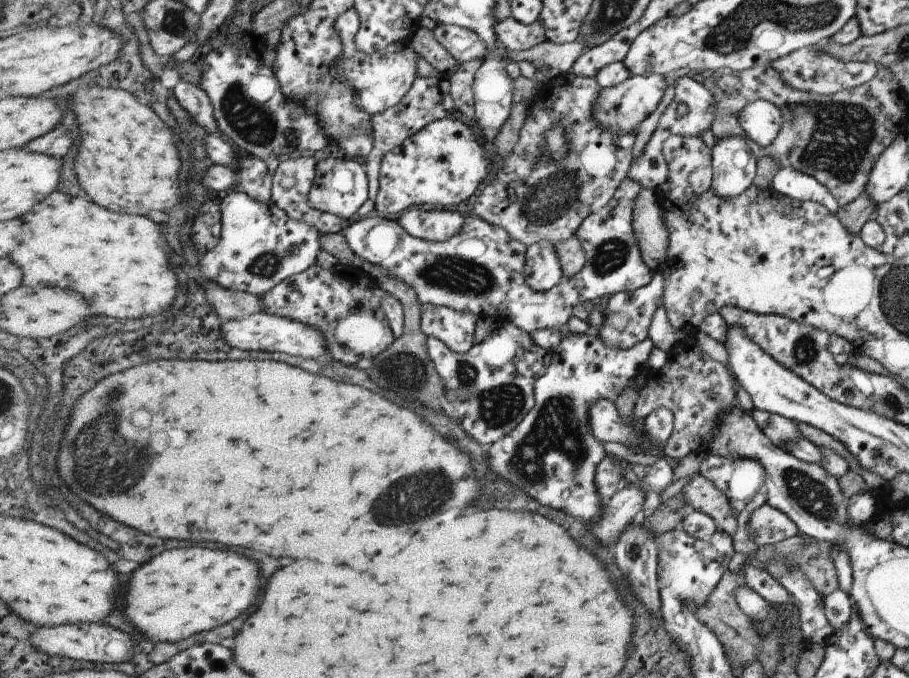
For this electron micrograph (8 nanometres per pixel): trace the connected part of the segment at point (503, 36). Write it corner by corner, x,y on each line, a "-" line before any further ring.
511,16
498,20
496,30
500,44
511,51
524,51
546,40
546,30
541,18
533,26
528,26

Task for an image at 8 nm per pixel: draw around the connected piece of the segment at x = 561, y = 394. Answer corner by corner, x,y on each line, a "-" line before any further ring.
594,330
572,334
551,350
547,372
535,383
535,406
511,434
487,452
490,470
524,490
543,506
592,522
605,515
598,491
598,466
605,448
590,427
590,408
599,399
616,401
648,368
656,344
651,337
630,349
607,345

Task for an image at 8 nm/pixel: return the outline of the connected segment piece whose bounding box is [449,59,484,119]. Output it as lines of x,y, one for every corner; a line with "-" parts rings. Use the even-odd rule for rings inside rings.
481,59
462,63
459,70
460,74
449,77
453,89
451,94
456,102
456,107
461,113
472,119
476,118
476,100
473,85
476,74
483,63

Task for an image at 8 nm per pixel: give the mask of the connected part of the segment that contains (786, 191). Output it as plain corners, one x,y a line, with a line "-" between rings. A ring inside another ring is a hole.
781,166
773,175
770,187
777,194
788,197
789,200
819,203
833,214
839,208
837,201
820,182
791,167

